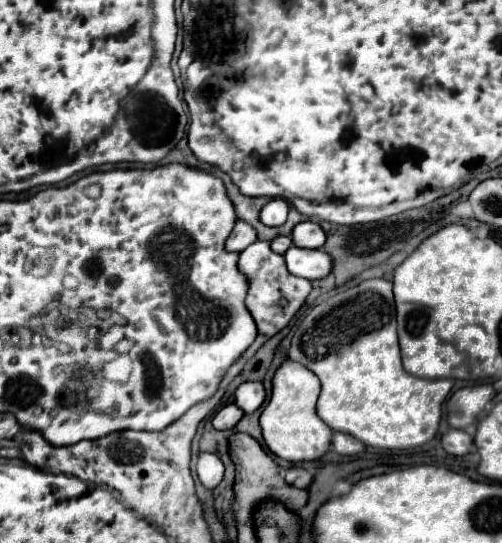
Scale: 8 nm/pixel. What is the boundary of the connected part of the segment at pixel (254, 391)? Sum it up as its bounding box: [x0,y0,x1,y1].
[235,382,265,412]

